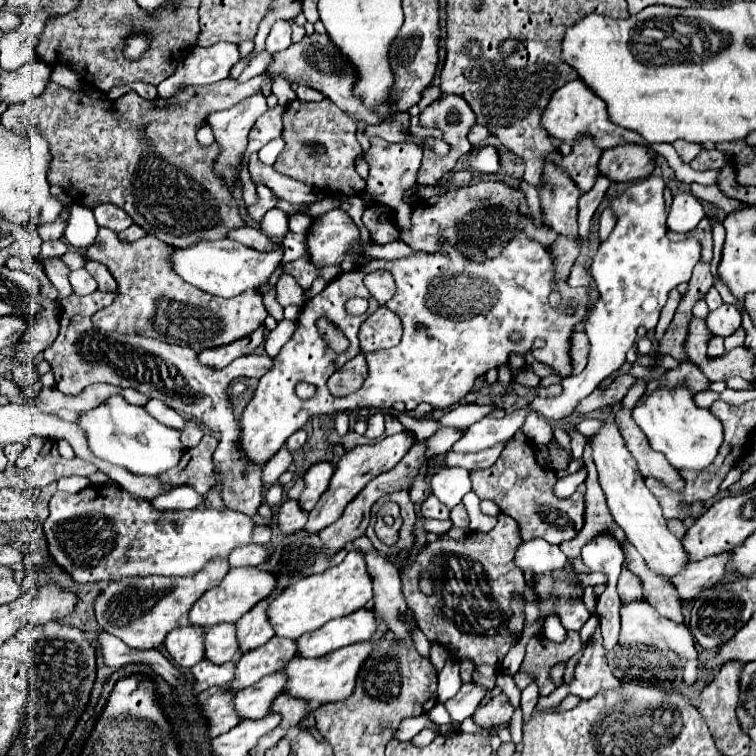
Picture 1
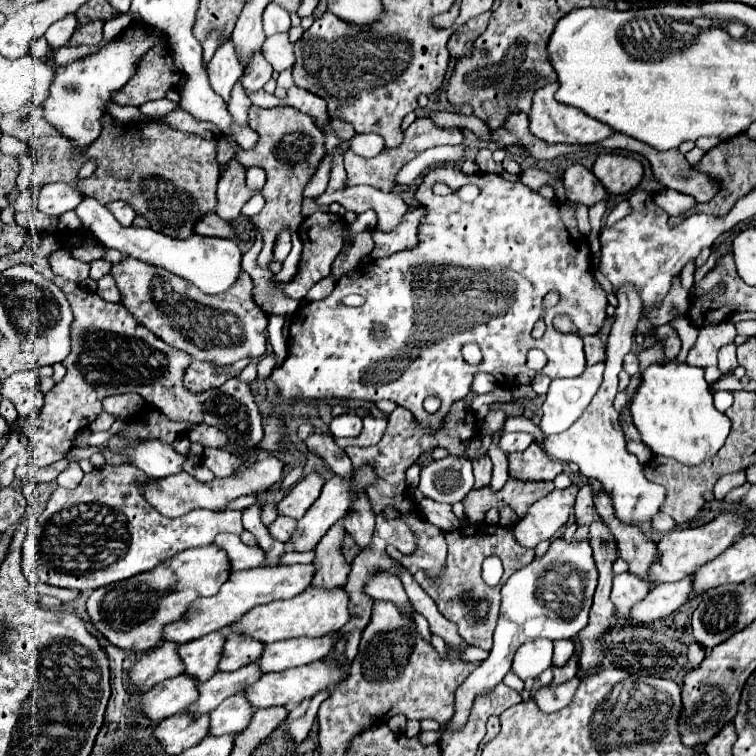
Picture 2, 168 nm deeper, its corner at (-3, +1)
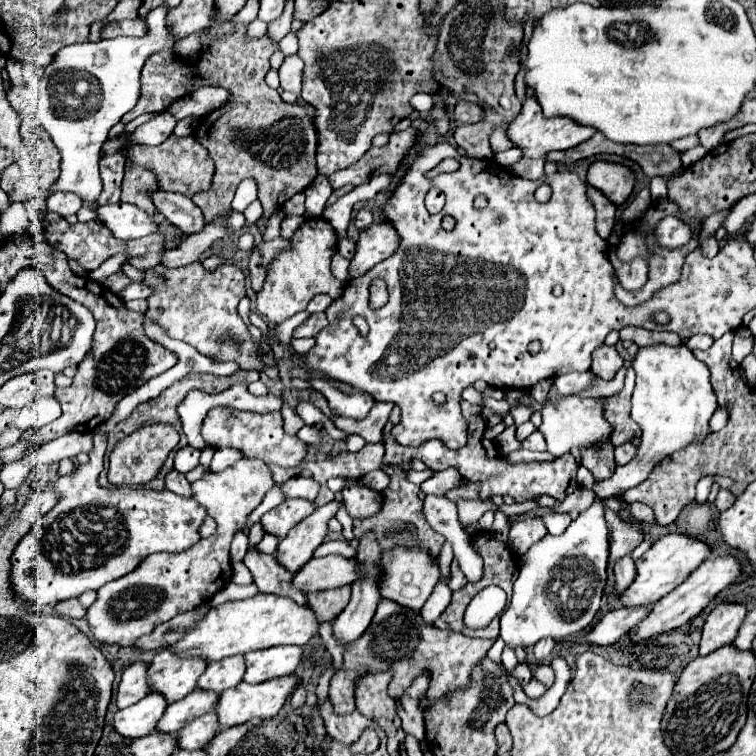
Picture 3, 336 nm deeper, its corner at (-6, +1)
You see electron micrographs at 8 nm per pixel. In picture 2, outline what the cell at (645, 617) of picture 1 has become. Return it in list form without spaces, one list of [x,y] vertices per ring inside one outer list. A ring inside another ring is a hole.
[[[630,572],[618,574],[612,586],[612,602],[616,606],[616,614],[628,622],[628,612],[632,612],[632,604],[640,604],[646,594],[648,588],[638,576],[632,576]]]

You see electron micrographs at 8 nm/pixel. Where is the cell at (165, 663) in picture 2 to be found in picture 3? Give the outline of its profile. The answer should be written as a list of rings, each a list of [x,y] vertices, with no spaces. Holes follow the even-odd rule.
[[[135,662],[125,668],[123,678],[117,686],[117,708],[119,710],[139,702],[143,696],[149,694],[145,672],[147,672],[147,666],[143,662]]]

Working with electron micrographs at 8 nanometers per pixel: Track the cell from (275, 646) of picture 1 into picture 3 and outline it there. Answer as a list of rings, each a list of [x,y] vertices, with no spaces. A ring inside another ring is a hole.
[[[193,690],[183,700],[175,702],[175,704],[171,704],[167,708],[167,712],[161,716],[161,720],[159,720],[159,724],[157,724],[155,730],[165,732],[165,734],[179,732],[179,728],[183,728],[185,724],[189,724],[191,720],[195,720],[195,718],[211,712],[215,700],[217,700],[215,692]]]

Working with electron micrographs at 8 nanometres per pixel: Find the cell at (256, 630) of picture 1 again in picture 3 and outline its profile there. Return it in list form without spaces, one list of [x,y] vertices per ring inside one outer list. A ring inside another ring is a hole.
[[[229,656],[219,662],[209,662],[207,670],[197,680],[197,688],[221,694],[223,690],[239,684],[243,680],[243,672],[245,672],[243,656]]]

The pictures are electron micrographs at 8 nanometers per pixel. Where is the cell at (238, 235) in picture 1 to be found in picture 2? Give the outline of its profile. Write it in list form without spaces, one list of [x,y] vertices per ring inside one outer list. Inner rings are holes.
[[[210,214],[204,220],[200,220],[196,224],[194,232],[200,234],[200,236],[220,236],[220,238],[234,238],[236,236],[234,224],[228,224],[226,220],[220,220],[216,214]]]

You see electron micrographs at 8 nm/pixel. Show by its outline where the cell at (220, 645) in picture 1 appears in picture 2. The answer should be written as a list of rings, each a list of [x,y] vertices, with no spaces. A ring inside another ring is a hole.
[[[210,632],[208,636],[182,644],[178,654],[186,664],[186,674],[204,682],[216,674],[216,664],[220,664],[222,650],[224,650],[224,634]]]

